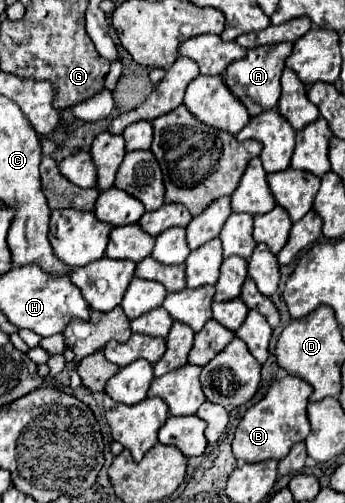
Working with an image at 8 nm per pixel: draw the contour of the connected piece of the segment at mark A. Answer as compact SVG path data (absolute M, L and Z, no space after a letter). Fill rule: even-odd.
M273 44L273 46L257 46L247 50L247 56L241 60L235 60L229 64L229 68L223 72L223 80L233 92L233 96L243 102L249 116L257 116L265 110L271 110L277 106L277 100L281 96L281 72L285 68L285 60L291 54L293 44Z

